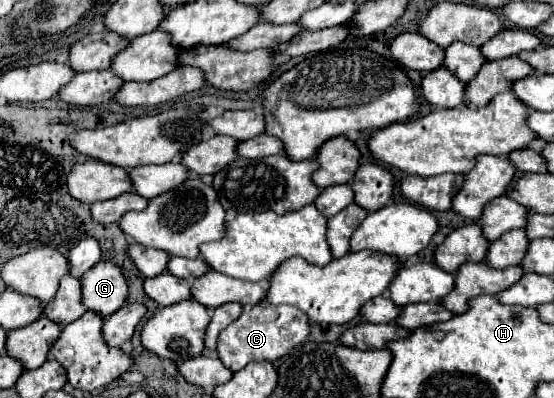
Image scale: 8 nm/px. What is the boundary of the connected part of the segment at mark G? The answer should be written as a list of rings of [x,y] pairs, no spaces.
[[[99,261],[81,277],[83,305],[103,319],[115,313],[127,297],[127,283],[121,269],[109,261]]]

